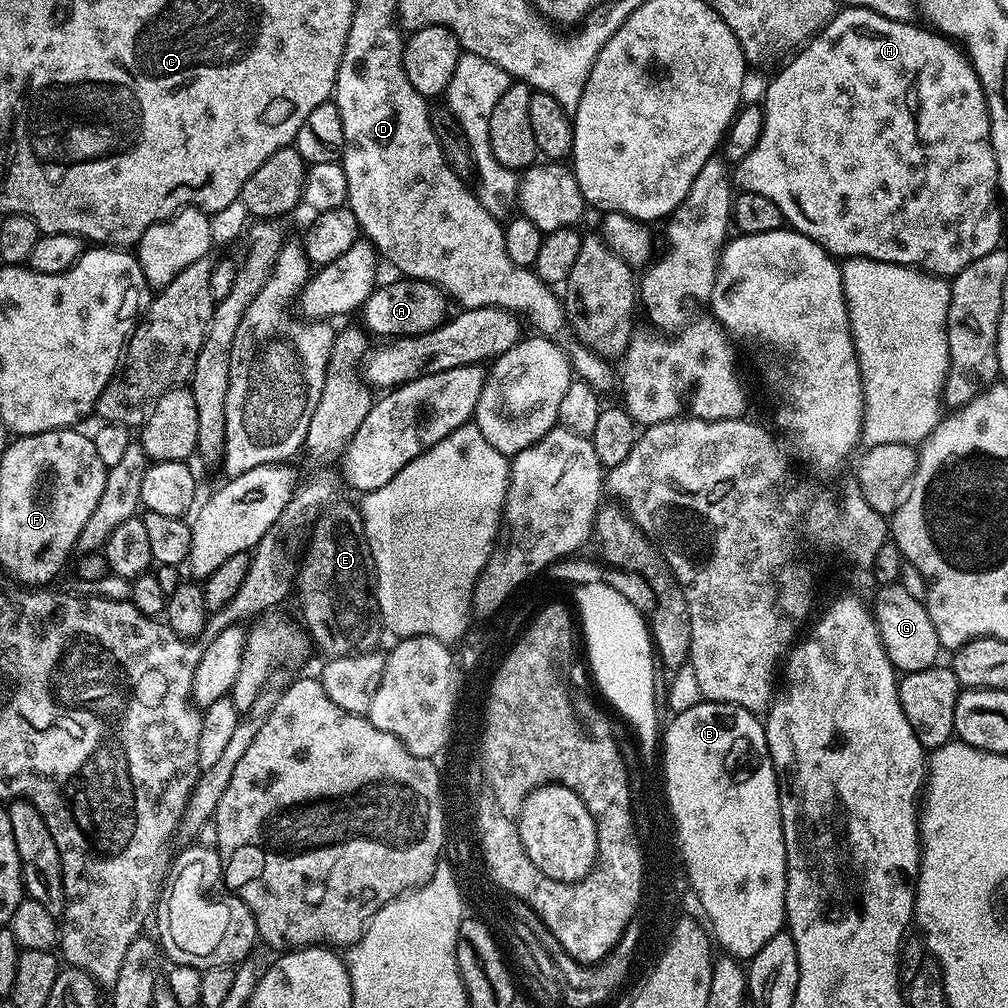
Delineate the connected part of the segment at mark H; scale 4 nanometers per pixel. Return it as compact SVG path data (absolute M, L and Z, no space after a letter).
M841 7L836 17L803 45L791 57L793 60L769 82L768 89L764 92L765 100L762 100L762 132L754 150L750 150L750 154L746 154L746 158L742 158L735 165L734 184L737 189L770 198L783 214L787 227L793 232L809 236L832 256L865 256L878 262L919 268L920 271L931 272L934 276L955 278L968 263L978 262L982 254L997 251L1001 247L1000 235L1004 232L1004 220L1000 217L1001 201L998 199L998 166L992 145L988 103L984 97L982 82L967 55L959 47L956 49L951 39L927 27L915 28L914 25L912 22L892 21L872 9Z

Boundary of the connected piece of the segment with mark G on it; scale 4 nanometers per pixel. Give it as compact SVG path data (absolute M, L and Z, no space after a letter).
M899 582L885 584L879 591L874 603L874 615L882 646L893 668L903 674L933 667L939 661L936 659L942 655L942 649L938 642L938 630L934 630L934 622L930 622L925 601L914 598Z

